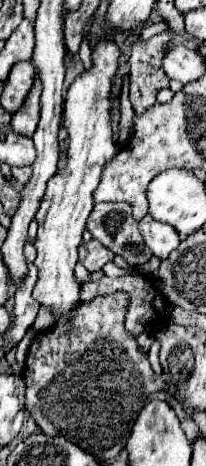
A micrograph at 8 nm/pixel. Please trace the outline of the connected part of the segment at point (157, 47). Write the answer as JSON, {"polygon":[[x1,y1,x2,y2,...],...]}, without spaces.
{"polygon":[[164,31,154,35,148,41,138,39,132,45,130,55,130,101,136,115,142,115,156,103,156,93,168,87,170,79,162,71,162,55,166,55,166,41,172,39,172,33]]}

